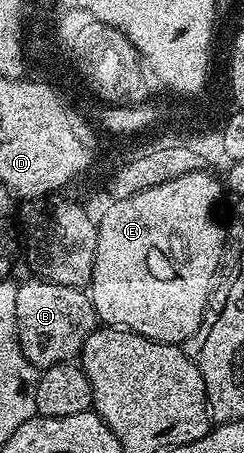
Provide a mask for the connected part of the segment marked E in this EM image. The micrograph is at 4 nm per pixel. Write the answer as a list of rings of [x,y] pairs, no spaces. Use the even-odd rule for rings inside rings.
[[[207,171],[183,173],[183,177],[163,181],[155,189],[143,189],[135,197],[114,199],[99,215],[95,269],[87,290],[102,324],[134,331],[156,343],[178,345],[184,345],[199,329],[227,251],[227,231],[216,215],[223,183]]]

